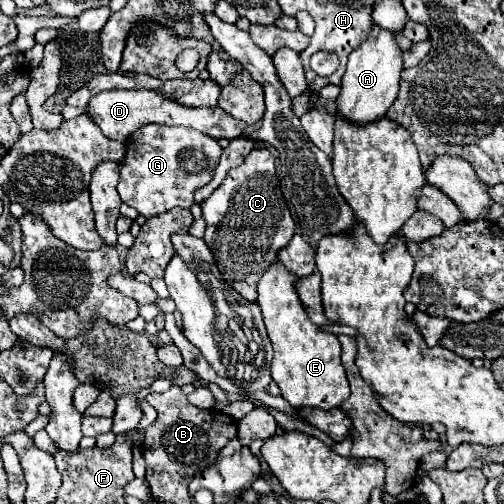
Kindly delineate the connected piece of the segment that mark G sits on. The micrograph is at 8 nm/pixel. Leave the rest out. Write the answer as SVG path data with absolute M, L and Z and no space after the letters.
M140 126L126 140L126 158L120 164L118 194L124 204L136 208L142 216L154 218L170 208L190 208L194 192L206 186L220 162L222 148L208 134L182 126Z

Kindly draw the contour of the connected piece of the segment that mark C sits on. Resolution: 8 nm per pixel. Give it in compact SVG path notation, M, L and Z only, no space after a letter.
M254 148L244 164L232 168L226 180L200 206L208 224L204 242L212 250L224 280L244 300L256 302L256 284L264 268L276 260L278 252L294 236L294 220L282 198L272 154Z

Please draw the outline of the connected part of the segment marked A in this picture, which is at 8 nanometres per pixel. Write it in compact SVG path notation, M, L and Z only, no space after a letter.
M372 24L368 38L348 56L348 68L340 86L340 96L336 100L340 114L346 120L352 120L356 124L368 124L372 120L378 120L396 100L400 72L404 70L404 66L402 66L402 50L396 44L394 36L396 34Z

